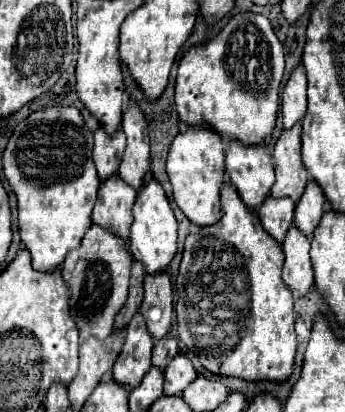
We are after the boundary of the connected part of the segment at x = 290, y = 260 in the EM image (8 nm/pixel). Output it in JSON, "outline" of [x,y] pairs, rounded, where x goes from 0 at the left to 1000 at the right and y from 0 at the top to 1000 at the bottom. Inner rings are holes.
{"outline":[[[846,549],[817,592],[817,607],[829,621],[817,680],[864,723],[881,723],[904,704],[904,689],[910,689],[904,641],[899,641],[904,636],[899,583],[887,583],[887,573],[875,573],[875,563],[858,558],[858,549]]]}

